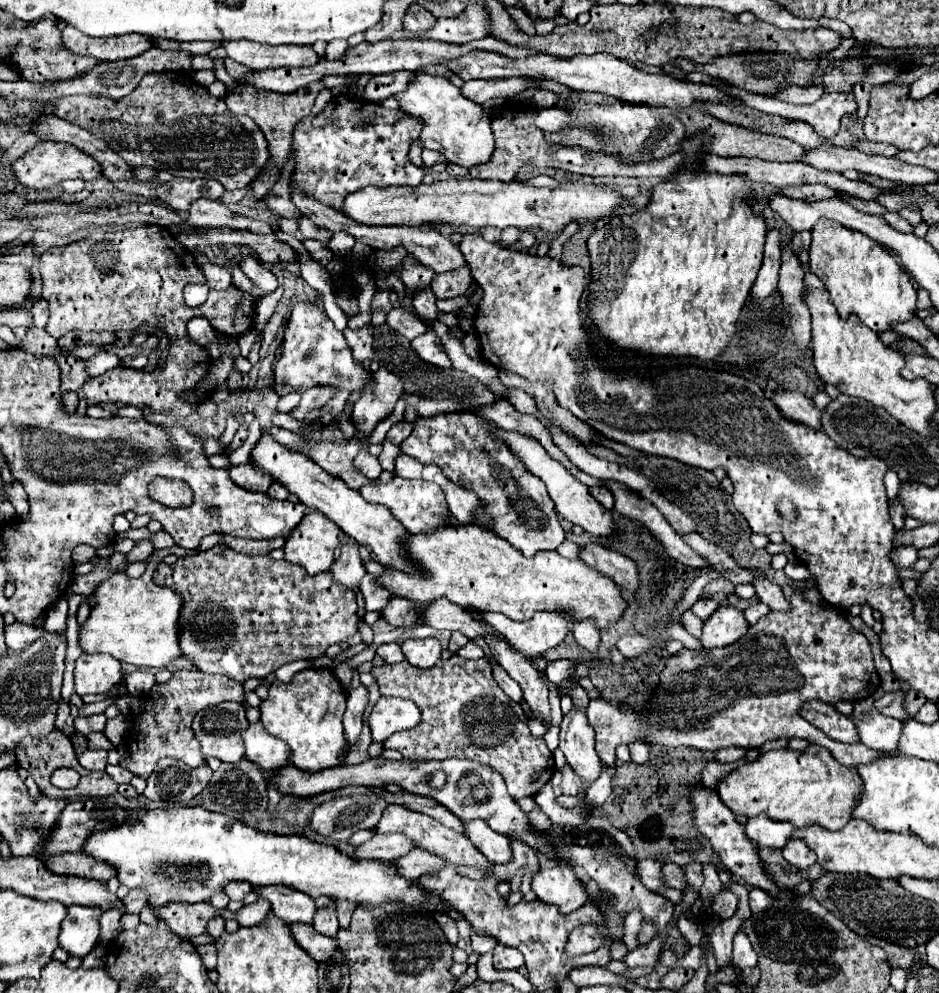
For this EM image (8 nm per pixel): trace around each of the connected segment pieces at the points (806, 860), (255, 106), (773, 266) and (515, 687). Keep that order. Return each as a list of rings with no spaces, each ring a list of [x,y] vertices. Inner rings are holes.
[[[788,840],[788,844],[782,848],[782,856],[800,870],[806,870],[816,862],[816,854],[812,854],[812,850],[808,850],[802,840]]]
[[[236,82],[230,96],[226,96],[226,106],[232,114],[246,114],[250,116],[258,128],[264,132],[268,144],[270,144],[270,162],[276,164],[276,170],[272,174],[262,174],[256,182],[252,192],[256,194],[256,198],[264,198],[268,194],[268,190],[274,186],[274,182],[278,180],[278,170],[286,164],[288,154],[290,154],[290,144],[292,144],[292,128],[298,124],[298,120],[302,120],[304,116],[310,114],[310,108],[316,102],[318,92],[324,88],[322,82],[316,84],[308,84],[306,88],[300,88],[292,94],[280,94],[266,90],[256,90],[248,84]]]
[[[770,230],[764,246],[764,264],[758,272],[758,278],[752,286],[750,298],[756,302],[768,298],[778,284],[778,270],[780,270],[780,232]]]
[[[492,664],[492,676],[498,682],[498,686],[514,700],[514,702],[522,702],[522,692],[520,692],[520,684],[516,684],[498,664]]]

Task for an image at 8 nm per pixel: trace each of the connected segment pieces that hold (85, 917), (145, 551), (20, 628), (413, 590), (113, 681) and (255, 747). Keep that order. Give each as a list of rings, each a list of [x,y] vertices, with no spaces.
[[[70,906],[68,916],[62,920],[62,932],[58,938],[60,948],[76,958],[84,958],[86,954],[90,954],[100,936],[100,914],[100,908]]]
[[[140,540],[134,544],[134,548],[128,552],[126,556],[126,566],[132,564],[132,562],[140,562],[140,560],[146,560],[148,556],[152,556],[152,544],[148,540]]]
[[[14,622],[10,626],[4,626],[4,636],[6,636],[6,646],[14,650],[24,650],[32,642],[36,642],[44,634],[42,628],[34,628],[22,622]]]
[[[444,526],[432,534],[412,534],[410,556],[430,574],[428,578],[386,568],[378,582],[388,588],[392,596],[402,596],[416,604],[446,596],[464,608],[472,606],[482,612],[502,612],[520,622],[530,620],[536,612],[566,612],[576,622],[594,620],[598,630],[616,624],[626,610],[616,582],[588,568],[582,560],[568,560],[558,552],[538,552],[534,558],[526,558],[508,542],[480,526]]]
[[[82,654],[74,668],[76,694],[104,694],[122,682],[122,664],[112,656]]]
[[[262,722],[248,726],[248,730],[244,732],[244,746],[246,746],[246,758],[258,764],[262,770],[270,772],[290,764],[288,744],[268,734]]]

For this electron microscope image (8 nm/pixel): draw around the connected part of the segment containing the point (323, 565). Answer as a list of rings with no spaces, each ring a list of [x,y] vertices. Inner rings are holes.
[[[306,508],[304,520],[286,538],[284,558],[304,566],[312,576],[324,572],[334,562],[334,548],[340,544],[338,534],[340,528],[332,520]]]

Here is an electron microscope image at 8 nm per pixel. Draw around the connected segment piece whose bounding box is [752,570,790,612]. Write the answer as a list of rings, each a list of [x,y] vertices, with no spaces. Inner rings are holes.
[[[752,570],[752,574],[756,576],[756,582],[754,582],[754,588],[756,588],[756,594],[758,598],[770,606],[770,610],[782,610],[782,612],[788,612],[790,610],[790,602],[784,598],[782,594],[782,588],[772,584],[762,572],[758,570]]]

